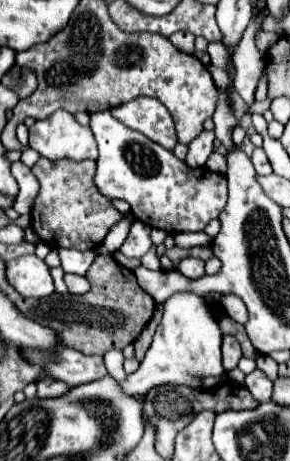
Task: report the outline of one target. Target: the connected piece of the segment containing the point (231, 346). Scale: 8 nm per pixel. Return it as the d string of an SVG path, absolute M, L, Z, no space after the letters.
M225 335L221 349L223 349L223 367L225 367L225 371L235 369L239 359L241 359L241 345L239 345L239 341L235 337L231 337L231 335Z

